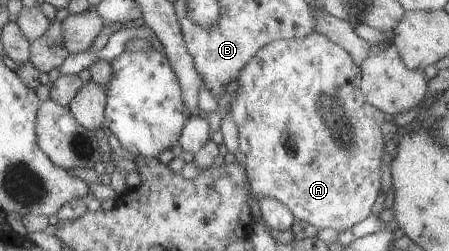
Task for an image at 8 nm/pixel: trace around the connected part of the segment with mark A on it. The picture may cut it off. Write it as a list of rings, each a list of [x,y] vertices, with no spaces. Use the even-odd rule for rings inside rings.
[[[309,32],[303,38],[281,39],[265,44],[263,48],[259,48],[259,52],[255,52],[251,56],[251,60],[241,68],[239,78],[237,80],[237,90],[225,100],[228,115],[231,116],[235,126],[237,126],[238,144],[240,150],[245,156],[245,173],[247,174],[248,184],[250,185],[251,194],[257,200],[261,198],[273,198],[277,202],[281,202],[294,220],[306,222],[314,226],[317,231],[319,229],[329,228],[337,232],[343,233],[355,224],[364,220],[371,211],[373,202],[377,199],[380,192],[380,175],[382,162],[382,147],[386,141],[386,137],[382,132],[382,126],[385,118],[375,106],[371,106],[365,99],[360,90],[361,72],[360,66],[354,64],[351,56],[333,43],[327,36],[317,32]]]

